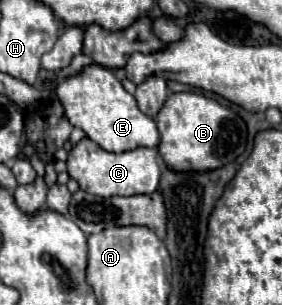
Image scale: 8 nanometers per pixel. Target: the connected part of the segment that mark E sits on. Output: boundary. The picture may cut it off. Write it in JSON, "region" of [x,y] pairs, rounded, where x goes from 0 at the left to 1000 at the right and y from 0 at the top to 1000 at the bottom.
{"region":[[[337,207],[301,220],[287,239],[223,259],[202,279],[195,311],[216,331],[245,403],[294,423],[301,443],[372,495],[436,502],[479,482],[557,482],[564,469],[550,397],[493,364],[479,318],[436,292],[422,259],[379,220]]]}

